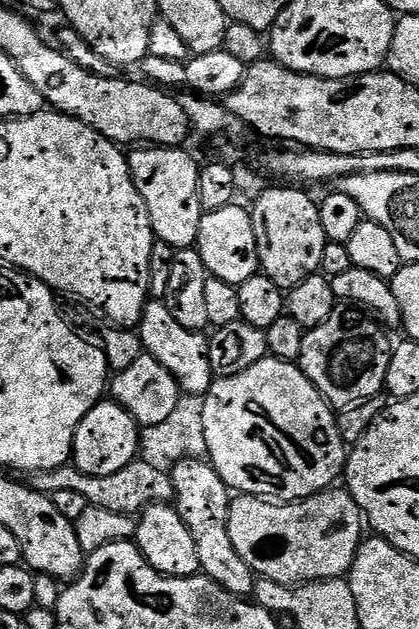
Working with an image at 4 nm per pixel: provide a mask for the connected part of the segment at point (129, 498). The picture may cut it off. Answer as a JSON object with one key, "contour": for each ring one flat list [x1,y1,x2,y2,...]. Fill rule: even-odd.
{"contour":[[142,461,125,465,125,469,105,476,84,475,78,467,64,465,32,474,29,483,36,491,44,493,52,493,57,490,73,490,75,493,83,494,92,507,100,507,118,515,132,517,138,516,139,512,148,503,165,503,174,500,175,497,170,474,164,468,154,468,153,465]]}

